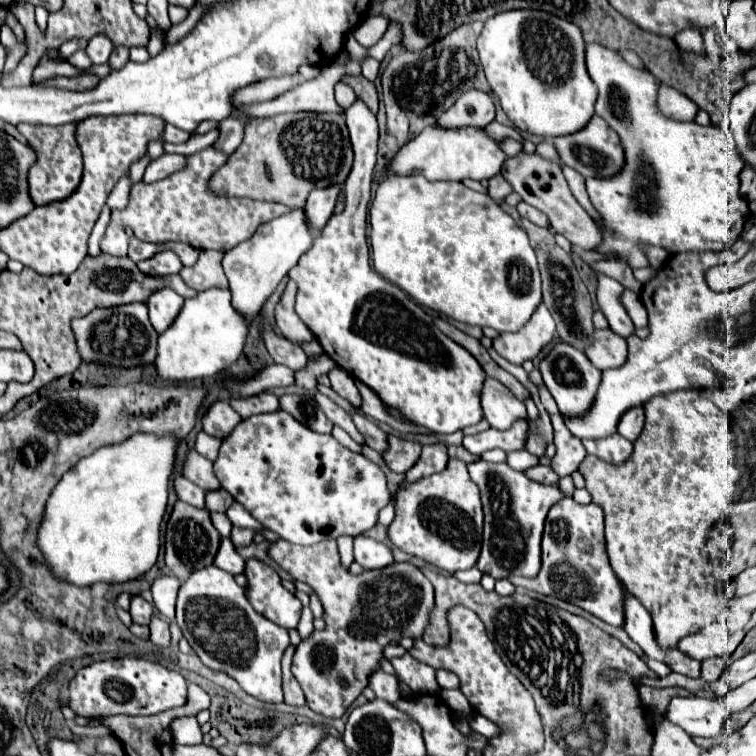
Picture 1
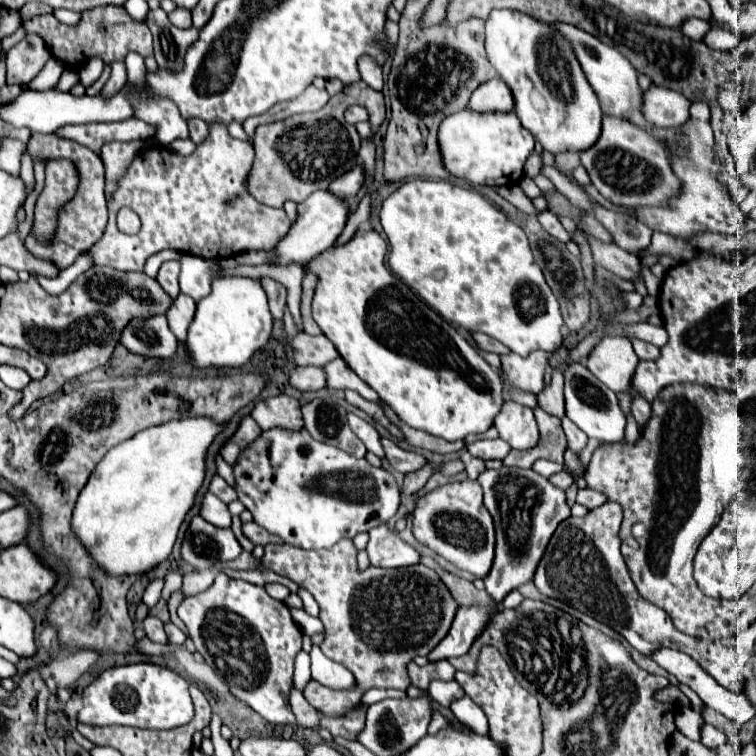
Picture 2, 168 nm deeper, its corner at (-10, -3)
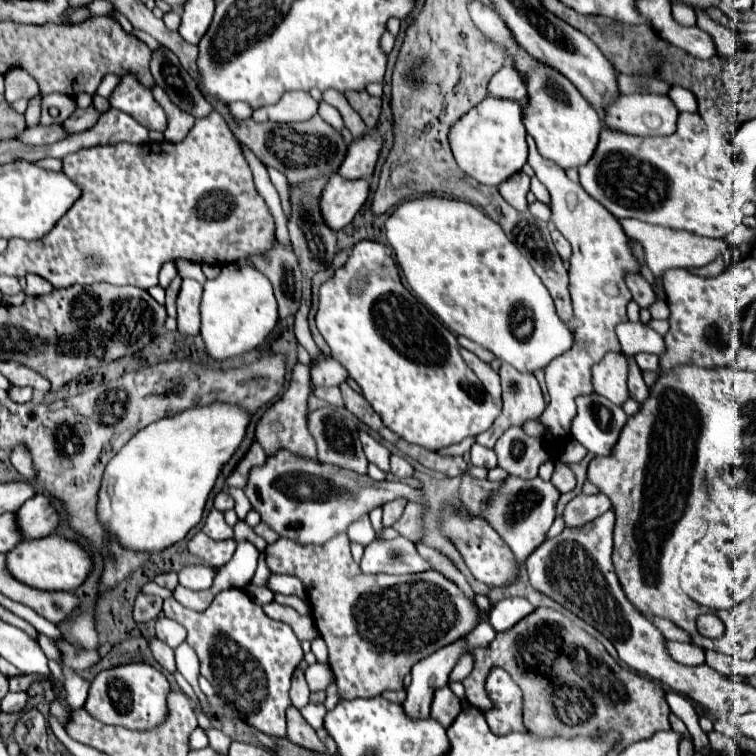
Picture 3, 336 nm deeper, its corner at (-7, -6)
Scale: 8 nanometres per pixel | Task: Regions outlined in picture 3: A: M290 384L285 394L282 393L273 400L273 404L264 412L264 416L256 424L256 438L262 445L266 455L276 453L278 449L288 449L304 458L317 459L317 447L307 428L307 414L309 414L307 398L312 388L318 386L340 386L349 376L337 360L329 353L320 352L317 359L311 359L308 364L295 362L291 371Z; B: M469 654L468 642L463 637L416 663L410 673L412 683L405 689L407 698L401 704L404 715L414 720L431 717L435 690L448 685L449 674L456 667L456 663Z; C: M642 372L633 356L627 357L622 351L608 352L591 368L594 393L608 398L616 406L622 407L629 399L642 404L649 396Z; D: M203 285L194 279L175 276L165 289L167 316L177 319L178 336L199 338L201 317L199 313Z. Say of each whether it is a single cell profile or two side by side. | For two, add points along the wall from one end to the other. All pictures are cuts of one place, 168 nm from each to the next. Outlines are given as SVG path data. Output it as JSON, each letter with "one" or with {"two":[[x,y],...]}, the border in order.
{"A":{"two":[[330,358],[319,361],[310,370],[309,379],[312,387]]},"B":"one","C":{"two":[[629,357],[627,374],[629,398]]},"D":{"two":[[183,279],[175,300],[176,317]]}}

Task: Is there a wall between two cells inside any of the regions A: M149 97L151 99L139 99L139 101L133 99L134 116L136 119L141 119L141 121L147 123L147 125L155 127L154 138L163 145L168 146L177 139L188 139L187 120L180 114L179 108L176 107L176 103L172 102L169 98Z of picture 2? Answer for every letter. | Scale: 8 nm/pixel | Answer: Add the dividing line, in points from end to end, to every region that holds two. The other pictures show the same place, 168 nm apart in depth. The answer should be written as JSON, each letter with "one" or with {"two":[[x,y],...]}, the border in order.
{"A":"one"}

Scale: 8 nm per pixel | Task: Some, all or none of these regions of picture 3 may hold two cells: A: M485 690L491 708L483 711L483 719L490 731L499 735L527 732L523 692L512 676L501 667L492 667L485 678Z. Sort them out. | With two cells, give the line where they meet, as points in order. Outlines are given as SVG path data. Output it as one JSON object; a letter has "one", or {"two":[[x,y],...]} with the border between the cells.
{"A":"one"}

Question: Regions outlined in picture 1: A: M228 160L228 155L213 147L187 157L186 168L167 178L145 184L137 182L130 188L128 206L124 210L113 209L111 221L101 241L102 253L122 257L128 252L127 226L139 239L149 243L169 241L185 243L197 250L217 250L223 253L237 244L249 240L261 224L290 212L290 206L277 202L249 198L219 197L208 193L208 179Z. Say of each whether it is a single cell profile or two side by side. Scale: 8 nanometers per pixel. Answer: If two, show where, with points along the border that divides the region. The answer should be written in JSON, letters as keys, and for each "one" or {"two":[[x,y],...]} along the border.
{"A":"one"}

